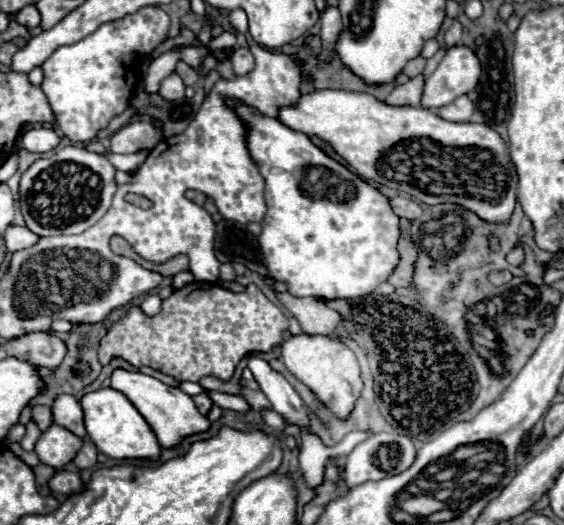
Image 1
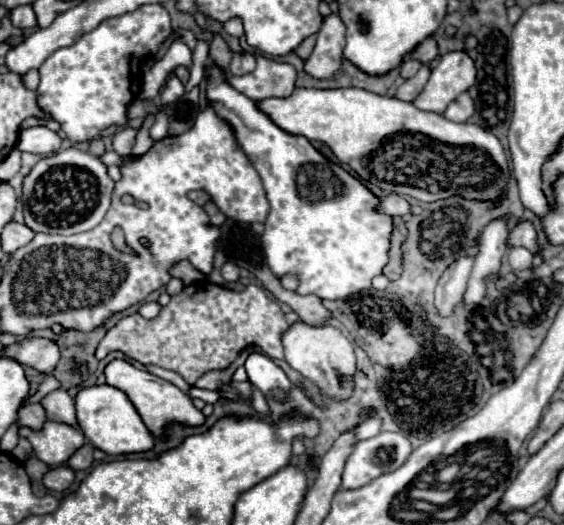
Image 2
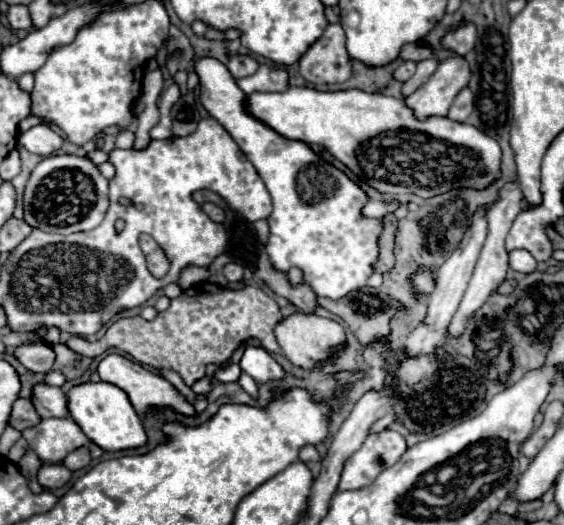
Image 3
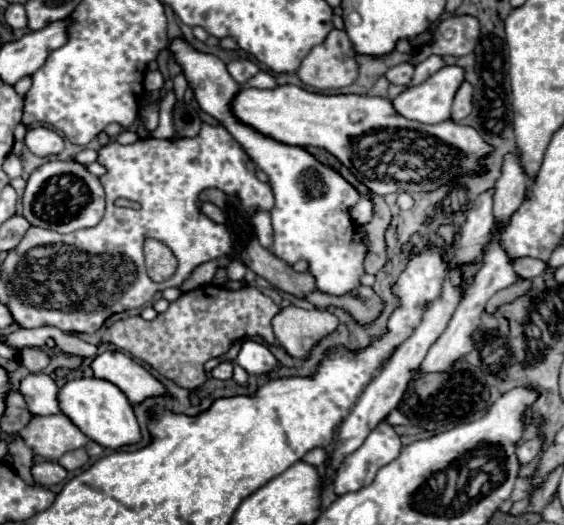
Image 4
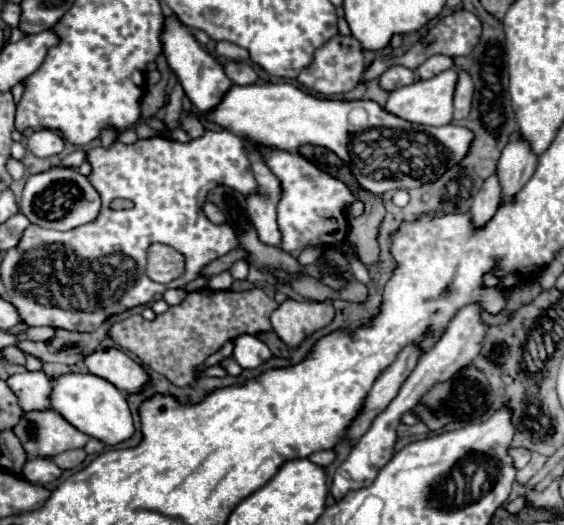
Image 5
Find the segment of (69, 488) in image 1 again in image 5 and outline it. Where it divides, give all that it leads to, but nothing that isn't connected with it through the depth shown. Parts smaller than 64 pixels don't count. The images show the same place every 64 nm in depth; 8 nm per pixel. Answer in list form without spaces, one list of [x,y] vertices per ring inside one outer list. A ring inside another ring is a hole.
[[[36,458],[36,460],[28,460],[24,466],[24,478],[32,484],[48,484],[54,482],[62,476],[62,470],[46,458]]]

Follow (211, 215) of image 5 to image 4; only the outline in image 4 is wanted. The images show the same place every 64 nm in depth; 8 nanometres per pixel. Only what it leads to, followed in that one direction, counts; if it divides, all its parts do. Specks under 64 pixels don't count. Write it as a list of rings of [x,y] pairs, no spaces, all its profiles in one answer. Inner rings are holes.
[[[204,202],[204,204],[202,204],[202,212],[204,212],[206,216],[210,216],[210,220],[214,220],[214,222],[224,222],[222,210],[220,210],[216,204],[212,204],[212,202]]]

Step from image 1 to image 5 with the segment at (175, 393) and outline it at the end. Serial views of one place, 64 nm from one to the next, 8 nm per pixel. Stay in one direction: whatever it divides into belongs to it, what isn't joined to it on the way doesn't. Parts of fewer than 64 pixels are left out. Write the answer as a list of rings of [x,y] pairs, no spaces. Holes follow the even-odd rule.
[[[118,348],[92,352],[84,358],[90,374],[112,382],[124,394],[138,394],[150,382],[148,372]]]

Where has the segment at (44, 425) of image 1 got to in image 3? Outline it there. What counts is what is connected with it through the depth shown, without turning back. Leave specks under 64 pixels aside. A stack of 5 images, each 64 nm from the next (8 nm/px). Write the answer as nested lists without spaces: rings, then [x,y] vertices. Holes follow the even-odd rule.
[[[18,398],[14,402],[14,408],[12,408],[12,414],[10,414],[10,426],[14,426],[16,430],[26,430],[26,428],[32,428],[40,422],[40,414],[36,412],[36,408],[32,406],[30,400],[26,398]]]

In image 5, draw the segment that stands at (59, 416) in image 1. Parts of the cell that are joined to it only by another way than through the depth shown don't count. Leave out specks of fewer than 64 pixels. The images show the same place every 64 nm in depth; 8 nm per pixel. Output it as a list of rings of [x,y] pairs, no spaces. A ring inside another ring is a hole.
[[[44,372],[14,374],[14,376],[10,376],[8,384],[14,390],[14,394],[18,396],[18,400],[26,412],[50,410],[52,380]]]

